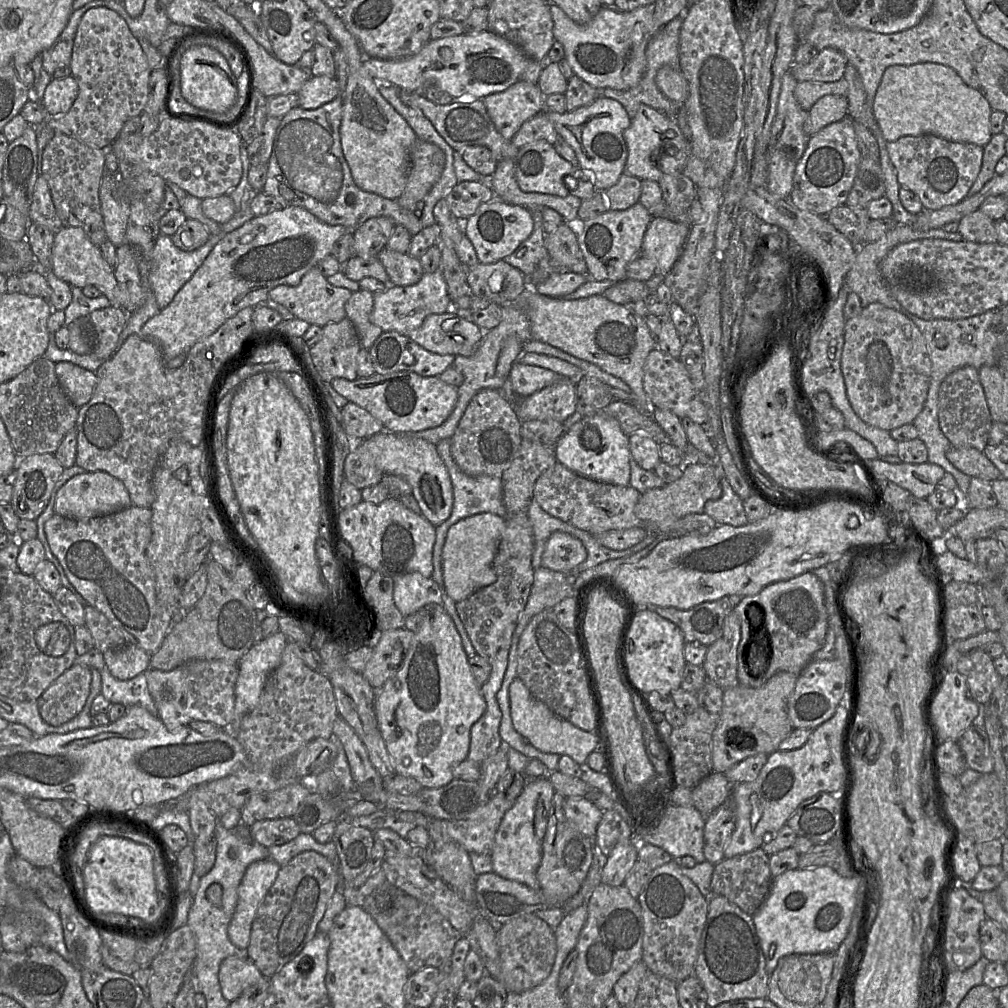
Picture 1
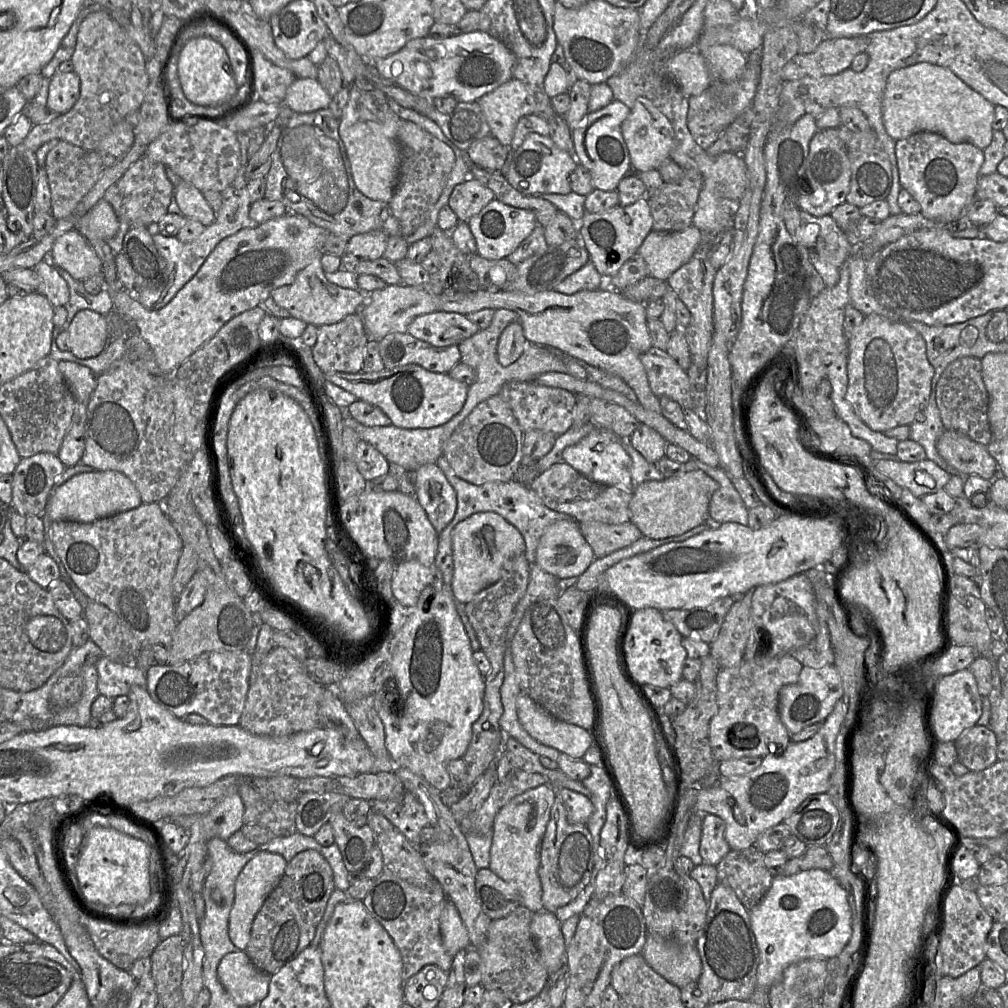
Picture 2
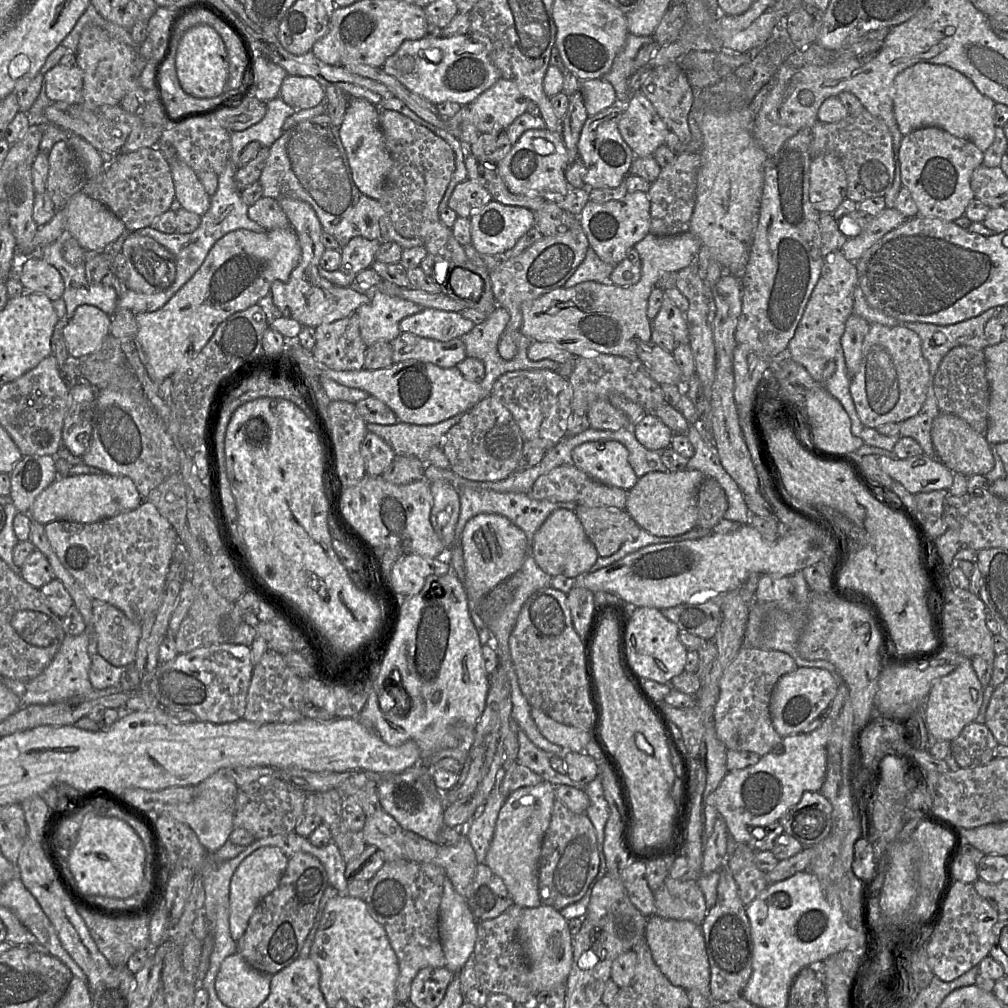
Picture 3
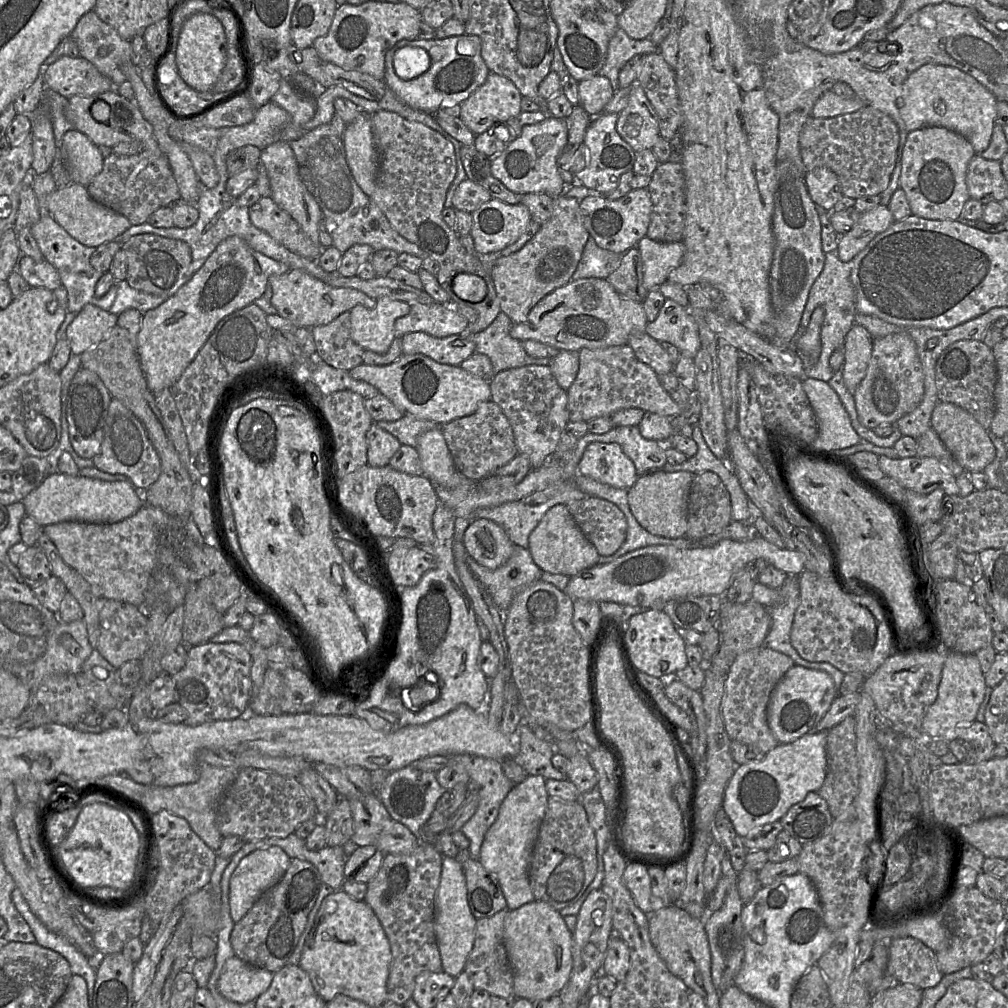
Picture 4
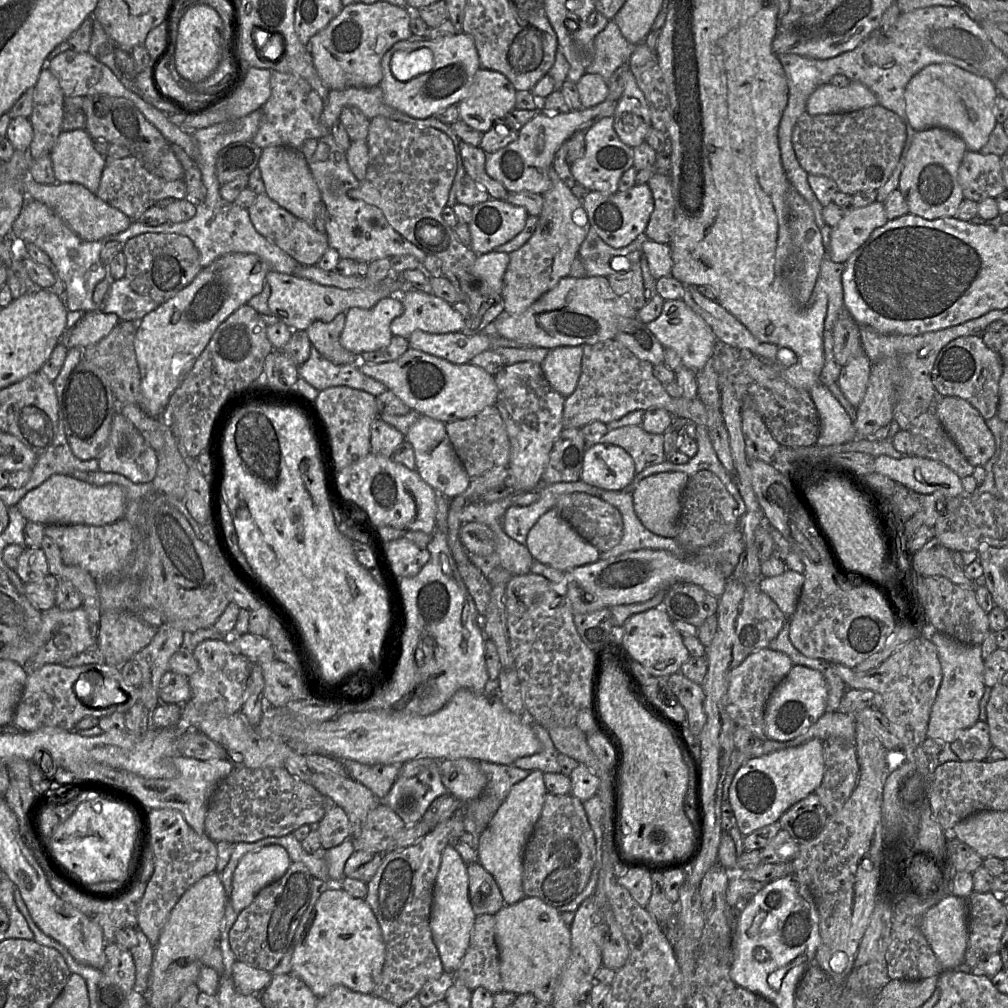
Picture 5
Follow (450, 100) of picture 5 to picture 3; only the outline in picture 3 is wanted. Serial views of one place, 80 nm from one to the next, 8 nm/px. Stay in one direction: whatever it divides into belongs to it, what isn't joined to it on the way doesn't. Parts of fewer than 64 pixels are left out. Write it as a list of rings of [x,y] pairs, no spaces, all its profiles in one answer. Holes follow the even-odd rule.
[[[476,32],[439,38],[423,37],[405,40],[398,50],[385,60],[381,68],[409,91],[434,105],[452,101],[468,106],[501,78],[500,72],[491,61],[491,50],[490,39]]]

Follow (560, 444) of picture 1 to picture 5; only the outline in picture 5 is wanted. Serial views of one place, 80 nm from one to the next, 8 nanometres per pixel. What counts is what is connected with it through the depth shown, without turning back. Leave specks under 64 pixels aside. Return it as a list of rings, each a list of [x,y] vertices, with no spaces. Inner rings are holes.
[[[597,443],[586,448],[580,480],[605,490],[620,491],[635,476],[632,457],[620,446]]]

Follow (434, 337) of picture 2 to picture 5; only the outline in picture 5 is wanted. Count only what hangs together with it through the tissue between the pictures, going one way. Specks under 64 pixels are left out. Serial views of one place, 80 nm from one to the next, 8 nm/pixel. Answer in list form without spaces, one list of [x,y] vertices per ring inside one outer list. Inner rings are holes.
[[[415,288],[396,295],[404,306],[402,315],[390,324],[394,336],[407,338],[415,330],[432,334],[461,332],[465,319],[453,306],[432,293]]]

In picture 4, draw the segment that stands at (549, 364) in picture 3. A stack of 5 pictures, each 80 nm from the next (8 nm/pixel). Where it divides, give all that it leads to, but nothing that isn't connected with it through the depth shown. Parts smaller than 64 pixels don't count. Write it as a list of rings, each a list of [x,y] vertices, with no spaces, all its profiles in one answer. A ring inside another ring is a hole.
[[[503,312],[484,330],[467,339],[475,343],[475,352],[485,354],[491,360],[493,376],[497,373],[527,365],[549,366],[551,358],[535,358],[528,355],[522,341],[510,336],[513,322]]]

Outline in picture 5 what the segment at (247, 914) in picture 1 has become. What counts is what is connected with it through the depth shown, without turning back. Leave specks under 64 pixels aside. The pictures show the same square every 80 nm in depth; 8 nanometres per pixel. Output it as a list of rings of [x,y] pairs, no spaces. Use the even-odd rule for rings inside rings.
[[[270,844],[246,853],[233,874],[232,906],[237,914],[248,907],[258,892],[280,879],[292,863],[288,852]]]

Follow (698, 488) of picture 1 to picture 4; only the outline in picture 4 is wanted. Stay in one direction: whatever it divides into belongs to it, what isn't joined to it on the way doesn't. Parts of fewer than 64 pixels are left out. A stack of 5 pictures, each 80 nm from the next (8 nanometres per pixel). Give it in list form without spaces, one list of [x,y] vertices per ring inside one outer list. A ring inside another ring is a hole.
[[[656,471],[639,476],[628,489],[628,504],[638,523],[649,533],[665,538],[685,537],[688,529],[688,495],[694,473]]]

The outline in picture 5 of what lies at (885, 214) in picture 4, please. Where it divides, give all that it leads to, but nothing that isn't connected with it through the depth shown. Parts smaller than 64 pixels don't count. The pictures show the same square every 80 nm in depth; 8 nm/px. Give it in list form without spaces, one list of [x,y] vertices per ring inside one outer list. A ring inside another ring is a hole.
[[[875,201],[866,207],[845,209],[842,219],[831,231],[828,249],[830,259],[835,263],[845,263],[866,242],[872,232],[885,225],[887,221],[883,203]]]

